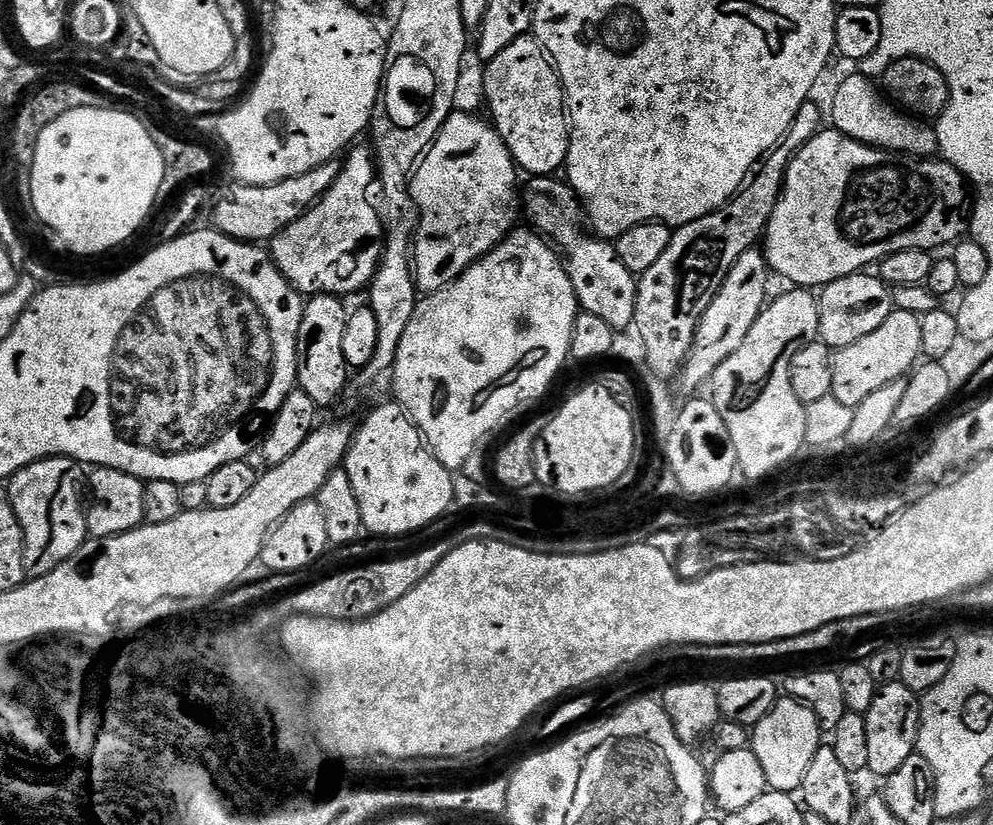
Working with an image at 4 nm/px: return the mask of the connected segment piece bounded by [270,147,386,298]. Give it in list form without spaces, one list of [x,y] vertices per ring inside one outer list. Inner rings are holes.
[[[367,147],[355,148],[347,153],[348,161],[343,161],[338,178],[324,198],[316,201],[303,216],[299,216],[289,228],[283,228],[276,235],[276,239],[271,241],[272,259],[279,266],[280,273],[302,294],[327,294],[348,298],[351,292],[356,292],[359,288],[367,289],[371,285],[372,276],[380,265],[386,239],[386,224],[381,213],[379,216],[375,206],[368,201],[368,191],[374,188],[378,169],[373,153]]]

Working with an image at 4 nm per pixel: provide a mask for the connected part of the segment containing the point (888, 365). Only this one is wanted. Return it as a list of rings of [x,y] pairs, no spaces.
[[[894,310],[878,330],[866,334],[866,338],[858,338],[858,342],[850,342],[850,346],[833,351],[834,386],[832,395],[838,402],[858,407],[861,402],[874,394],[874,390],[882,390],[895,380],[905,379],[917,367],[922,356],[922,326],[920,317],[914,314]]]

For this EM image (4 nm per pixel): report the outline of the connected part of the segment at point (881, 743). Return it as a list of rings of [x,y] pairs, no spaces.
[[[899,682],[886,684],[876,689],[876,697],[870,710],[863,713],[866,722],[866,754],[870,757],[867,766],[869,773],[880,778],[894,774],[902,767],[902,762],[917,751],[916,743],[920,733],[920,701],[917,693],[911,692]]]

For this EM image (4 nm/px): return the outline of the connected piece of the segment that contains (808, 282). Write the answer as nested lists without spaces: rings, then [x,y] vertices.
[[[821,130],[817,132],[806,146],[802,146],[796,151],[796,156],[790,162],[790,166],[784,175],[784,189],[780,192],[778,202],[774,206],[774,214],[770,214],[770,222],[762,237],[762,251],[768,259],[768,267],[773,273],[776,272],[784,280],[789,280],[789,285],[803,288],[805,290],[820,290],[825,284],[834,282],[838,278],[853,276],[855,272],[865,271],[869,266],[879,265],[881,261],[898,251],[906,251],[911,248],[935,250],[943,244],[952,246],[965,235],[966,232],[966,208],[964,212],[964,203],[970,200],[970,192],[966,187],[966,178],[943,158],[917,158],[905,155],[901,158],[899,155],[885,152],[883,148],[872,148],[868,144],[858,142],[846,134],[835,130]]]

